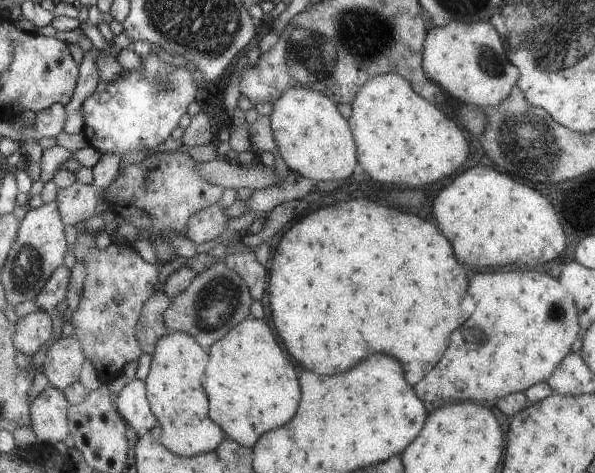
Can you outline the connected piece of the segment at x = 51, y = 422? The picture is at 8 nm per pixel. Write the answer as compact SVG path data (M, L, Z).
M47 385L36 396L29 407L30 427L42 444L56 444L64 441L69 431L69 401L65 393Z

